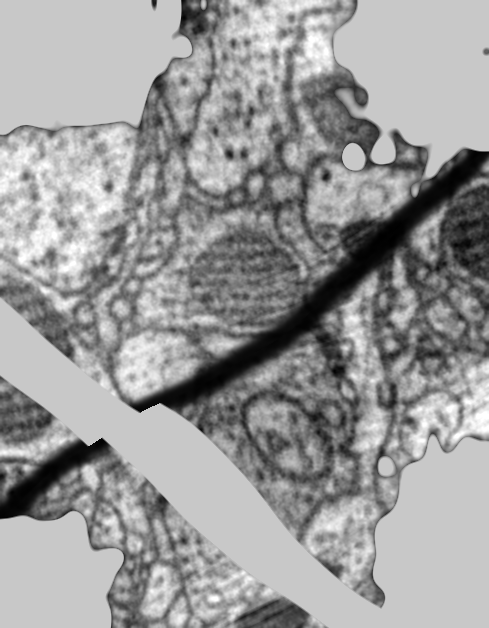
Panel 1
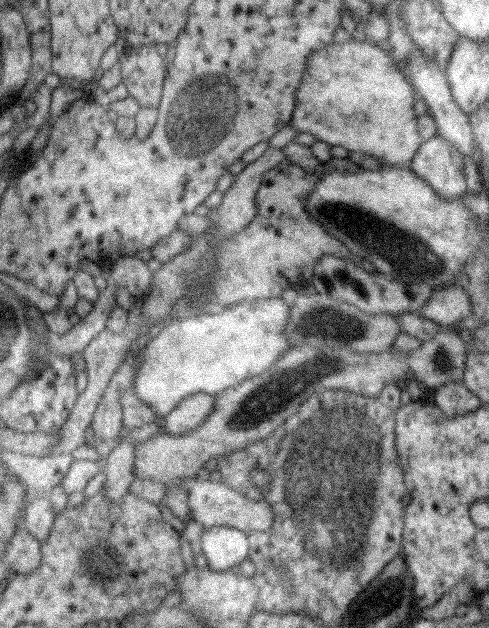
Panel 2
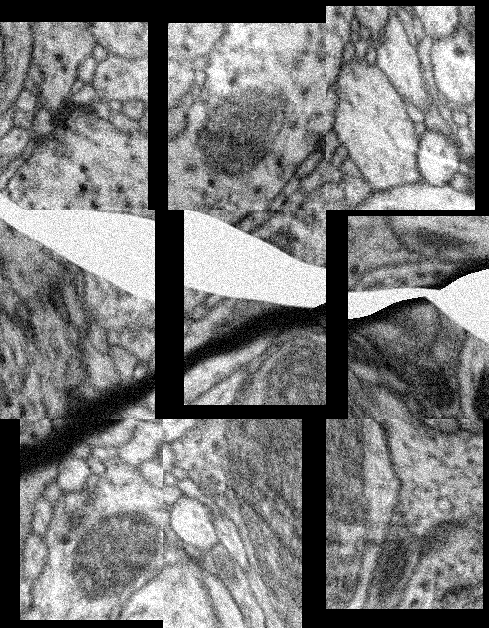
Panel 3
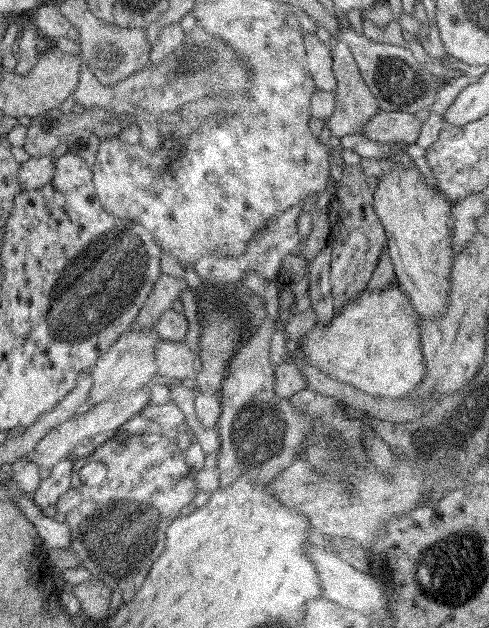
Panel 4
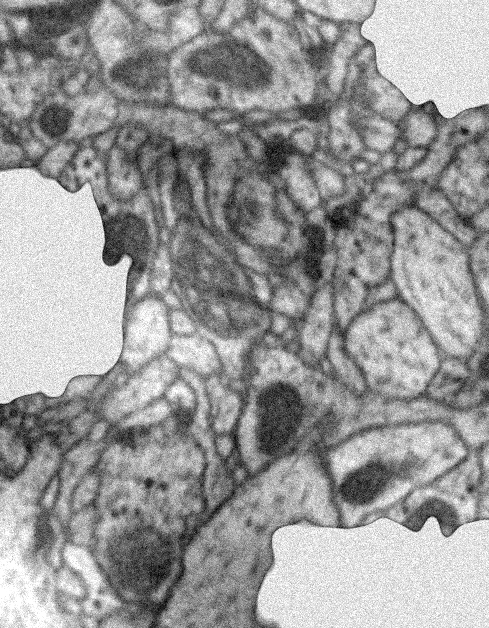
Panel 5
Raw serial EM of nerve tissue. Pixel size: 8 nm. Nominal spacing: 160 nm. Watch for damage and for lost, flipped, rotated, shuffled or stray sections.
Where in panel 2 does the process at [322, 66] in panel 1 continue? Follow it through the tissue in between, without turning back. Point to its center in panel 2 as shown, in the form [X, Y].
[353, 101]

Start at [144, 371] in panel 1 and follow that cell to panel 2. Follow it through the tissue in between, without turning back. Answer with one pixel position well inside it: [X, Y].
[197, 355]

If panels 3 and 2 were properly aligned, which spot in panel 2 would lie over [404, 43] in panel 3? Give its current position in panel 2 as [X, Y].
[422, 31]

